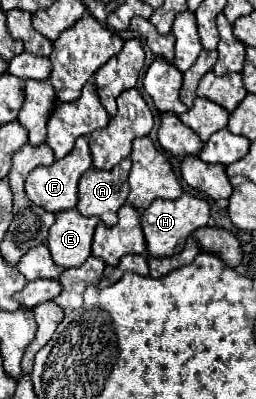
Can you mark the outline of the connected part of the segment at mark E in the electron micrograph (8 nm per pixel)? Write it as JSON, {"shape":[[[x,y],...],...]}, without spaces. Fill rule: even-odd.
{"shape":[[[75,208],[57,212],[47,238],[53,262],[63,268],[81,266],[91,256],[91,240],[97,224],[99,218],[85,218]]]}

